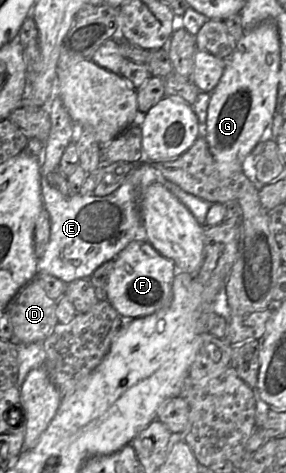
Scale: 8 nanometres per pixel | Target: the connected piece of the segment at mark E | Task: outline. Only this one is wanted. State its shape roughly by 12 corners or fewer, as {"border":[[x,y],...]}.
{"border":[[141,165],[107,196],[41,176],[50,238],[38,272],[90,278],[147,241],[139,200],[165,186],[200,225],[213,203]]}

